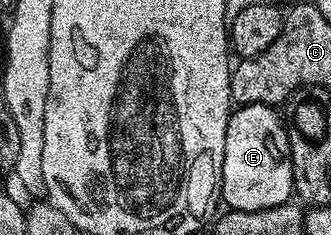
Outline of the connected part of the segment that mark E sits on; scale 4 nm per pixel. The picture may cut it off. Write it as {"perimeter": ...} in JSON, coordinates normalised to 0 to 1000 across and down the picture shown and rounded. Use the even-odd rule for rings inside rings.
{"perimeter":[[[731,443],[689,498],[683,621],[665,728],[662,847],[680,889],[704,902],[776,902],[785,885],[825,885],[885,847],[882,677],[870,651],[870,553],[831,455],[816,443]]]}

